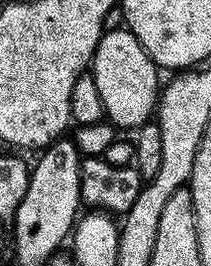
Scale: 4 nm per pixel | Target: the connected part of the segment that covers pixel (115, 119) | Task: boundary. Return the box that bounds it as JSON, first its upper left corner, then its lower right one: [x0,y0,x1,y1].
[91,27,159,130]

